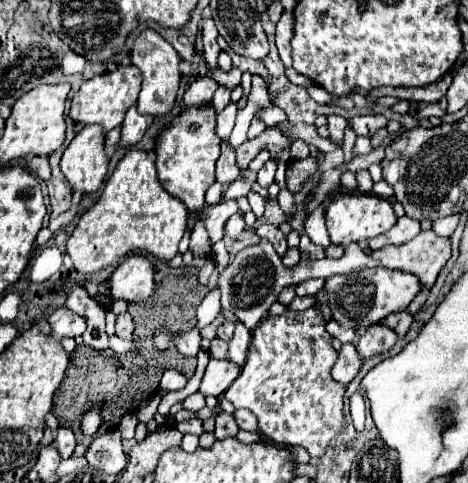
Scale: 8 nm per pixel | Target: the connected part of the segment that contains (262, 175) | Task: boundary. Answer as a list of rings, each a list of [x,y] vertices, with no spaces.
[[[268,160],[260,170],[258,170],[258,184],[268,188],[272,182],[274,182],[274,172],[276,172],[276,162],[274,160]]]

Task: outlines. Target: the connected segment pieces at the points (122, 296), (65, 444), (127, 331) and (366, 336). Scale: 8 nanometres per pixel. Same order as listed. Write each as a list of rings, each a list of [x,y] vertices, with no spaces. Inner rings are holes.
[[[128,256],[108,278],[110,298],[124,300],[128,304],[148,300],[154,288],[154,268],[144,256]]]
[[[60,426],[58,428],[58,434],[56,434],[56,450],[60,452],[62,458],[70,458],[74,454],[74,446],[76,446],[76,440],[74,440],[74,432],[70,428],[64,428]]]
[[[126,312],[126,314],[120,314],[120,316],[116,318],[116,336],[118,336],[118,338],[130,340],[130,338],[132,338],[132,328],[134,328],[134,322],[132,322],[132,318],[128,316],[128,312]]]
[[[374,324],[360,334],[356,350],[358,350],[362,362],[366,362],[368,358],[372,358],[376,354],[388,352],[394,344],[396,344],[396,334],[382,324]]]

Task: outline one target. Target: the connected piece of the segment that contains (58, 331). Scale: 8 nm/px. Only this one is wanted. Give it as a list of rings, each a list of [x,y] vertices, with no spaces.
[[[64,306],[56,308],[46,320],[48,320],[48,324],[52,328],[52,336],[56,340],[78,338],[86,330],[86,320],[74,312],[66,310]]]

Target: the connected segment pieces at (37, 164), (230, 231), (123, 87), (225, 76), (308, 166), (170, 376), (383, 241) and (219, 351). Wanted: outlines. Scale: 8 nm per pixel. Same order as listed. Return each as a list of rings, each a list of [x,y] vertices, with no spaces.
[[[32,158],[30,162],[28,162],[28,170],[36,176],[36,178],[40,178],[40,180],[48,180],[50,178],[50,166],[48,166],[48,160],[46,158]]]
[[[240,212],[232,214],[232,218],[224,224],[224,236],[230,240],[236,240],[242,230],[244,230],[244,216]]]
[[[118,66],[114,72],[106,72],[106,74],[94,76],[92,80],[86,80],[76,92],[76,96],[72,98],[70,118],[82,126],[98,124],[104,128],[104,132],[120,126],[128,108],[134,106],[138,100],[140,80],[142,80],[140,70],[134,70],[134,66]]]
[[[218,68],[212,78],[214,78],[220,86],[224,86],[224,88],[228,88],[228,90],[234,90],[234,88],[240,84],[240,76],[242,76],[242,72],[240,72],[238,68],[232,68],[230,72],[222,72],[222,70]]]
[[[312,150],[310,156],[300,158],[300,160],[290,160],[288,170],[286,170],[286,182],[290,192],[298,192],[302,184],[318,170],[318,152]]]
[[[166,370],[166,372],[164,372],[164,378],[160,380],[158,390],[160,390],[160,392],[172,392],[172,390],[184,388],[184,384],[186,384],[186,378],[184,378],[180,372],[176,372],[176,370]]]
[[[402,216],[396,220],[396,224],[382,236],[376,236],[376,238],[370,238],[368,240],[368,248],[370,250],[380,250],[384,246],[400,246],[400,244],[406,244],[410,242],[416,234],[420,232],[420,222],[414,220],[414,218],[408,218],[408,216]]]
[[[212,340],[212,346],[210,346],[210,356],[212,358],[216,358],[216,360],[224,360],[226,358],[226,354],[228,354],[228,344],[224,342],[224,340]]]

